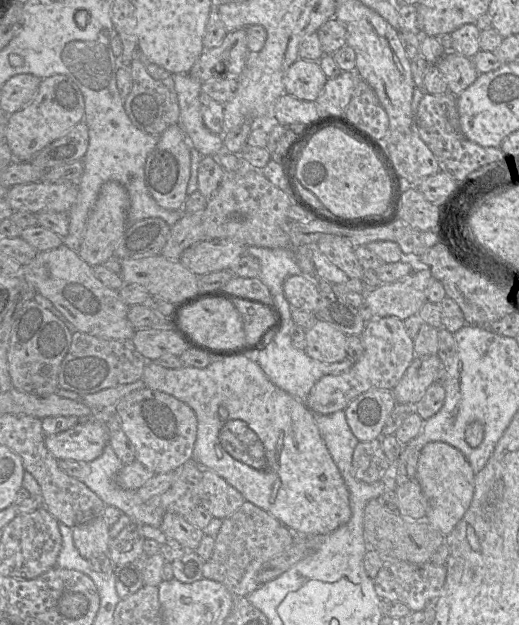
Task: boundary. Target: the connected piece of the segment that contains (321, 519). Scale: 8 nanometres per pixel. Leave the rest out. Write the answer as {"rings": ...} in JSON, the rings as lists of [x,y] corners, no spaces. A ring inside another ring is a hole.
{"rings":[[[237,355],[216,358],[205,368],[184,367],[181,369],[169,369],[152,361],[147,361],[141,380],[146,388],[167,393],[193,409],[197,418],[197,436],[191,459],[204,470],[211,470],[224,478],[244,496],[247,502],[265,510],[293,533],[304,537],[332,532],[349,521],[352,514],[349,490],[321,437],[314,413],[305,405],[305,401],[300,401],[276,387],[263,373],[253,357]]]}

